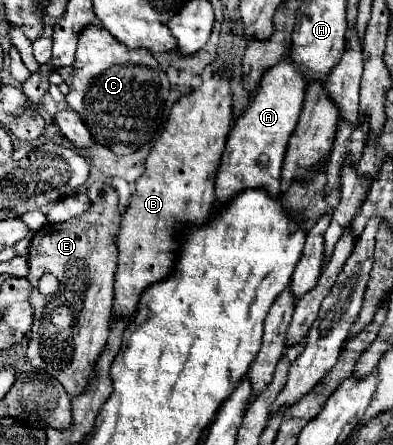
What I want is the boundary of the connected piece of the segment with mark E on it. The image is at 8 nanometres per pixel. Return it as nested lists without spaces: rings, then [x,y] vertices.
[[[108,183],[90,185],[88,197],[92,201],[90,211],[64,223],[44,225],[40,231],[34,233],[28,253],[30,263],[28,281],[32,283],[32,287],[38,285],[40,277],[46,273],[54,275],[60,283],[54,295],[40,295],[38,289],[34,289],[30,295],[30,303],[34,307],[34,325],[32,325],[32,339],[28,343],[28,359],[36,369],[48,371],[48,375],[58,379],[70,399],[72,395],[80,395],[86,389],[86,383],[94,379],[94,363],[98,363],[98,353],[102,353],[102,347],[106,347],[112,321],[114,269],[118,261],[118,249],[114,241],[118,233],[118,223],[122,219],[118,209],[118,193]]]

